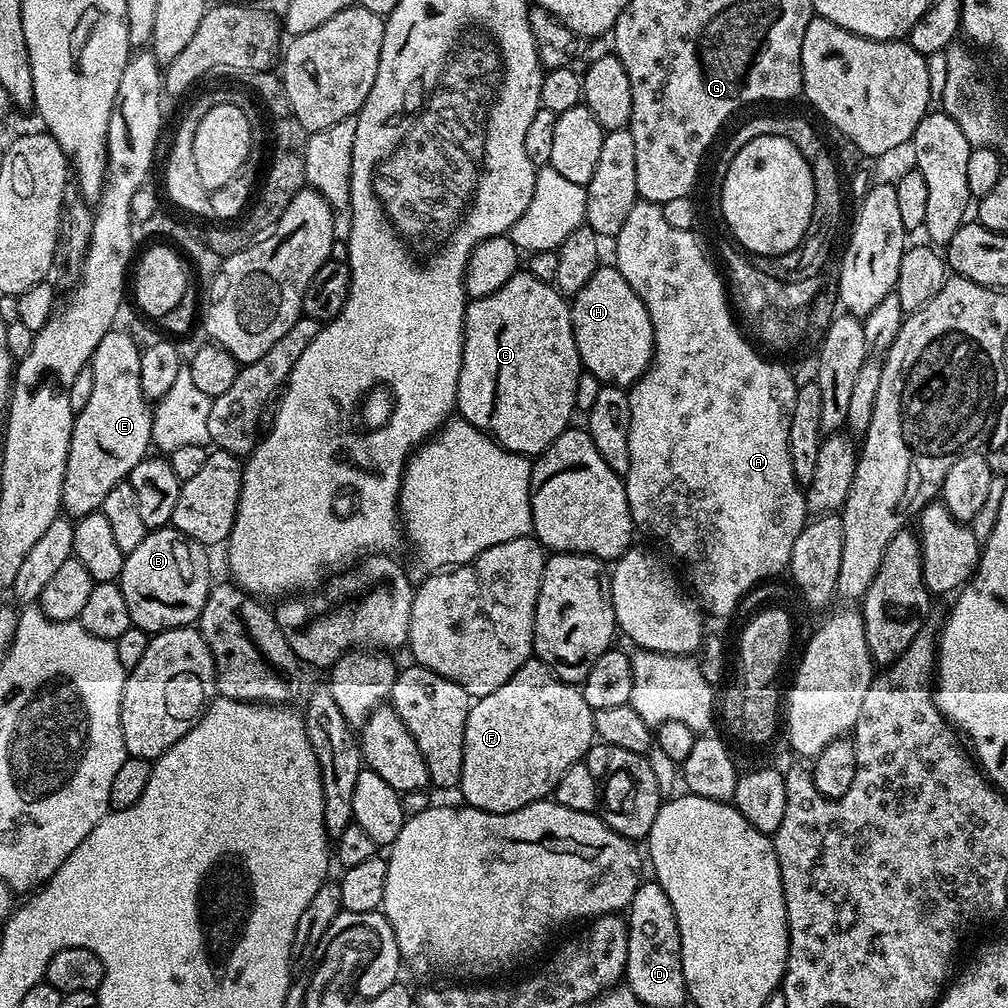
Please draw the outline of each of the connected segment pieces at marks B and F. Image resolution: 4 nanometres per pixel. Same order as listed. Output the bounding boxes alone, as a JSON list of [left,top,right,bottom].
[[118,526,214,634],[458,658,596,812]]

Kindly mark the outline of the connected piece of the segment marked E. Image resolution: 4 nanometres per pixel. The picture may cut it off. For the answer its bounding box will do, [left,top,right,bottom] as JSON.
[62,330,153,518]

